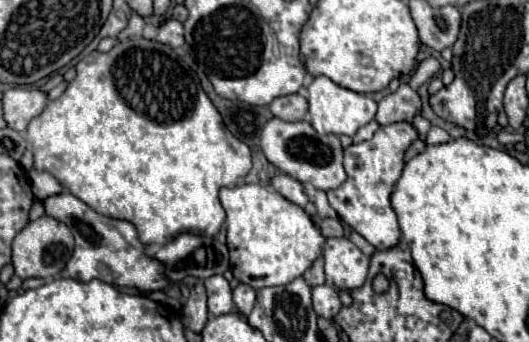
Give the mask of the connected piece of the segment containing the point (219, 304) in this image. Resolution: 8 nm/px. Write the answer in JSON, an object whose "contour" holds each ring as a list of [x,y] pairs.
{"contour":[[[213,275],[211,279],[205,279],[205,289],[207,289],[207,307],[211,315],[231,313],[233,309],[231,287],[223,275]]]}

